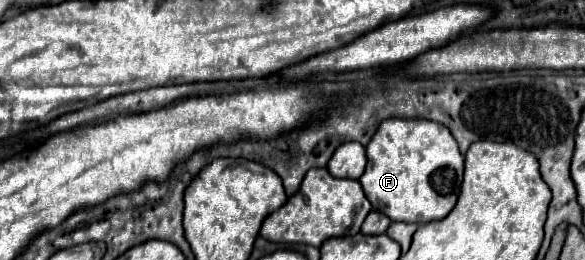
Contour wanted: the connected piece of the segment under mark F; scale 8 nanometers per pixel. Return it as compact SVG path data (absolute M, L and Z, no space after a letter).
M387 118L379 124L375 136L367 144L367 168L359 178L369 202L375 210L387 214L393 222L425 224L445 218L457 204L459 184L463 180L463 156L447 126L423 118Z

